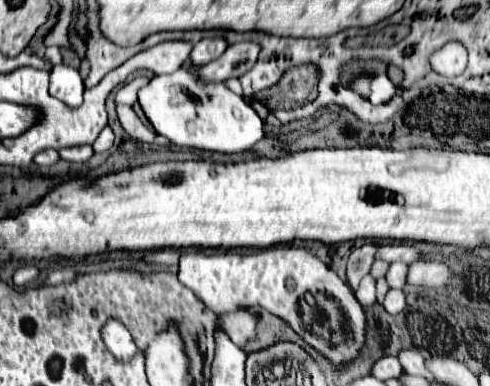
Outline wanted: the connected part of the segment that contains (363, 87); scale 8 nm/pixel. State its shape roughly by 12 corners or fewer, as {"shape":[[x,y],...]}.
{"shape":[[362,75],[352,89],[362,97],[370,95],[370,75]]}

